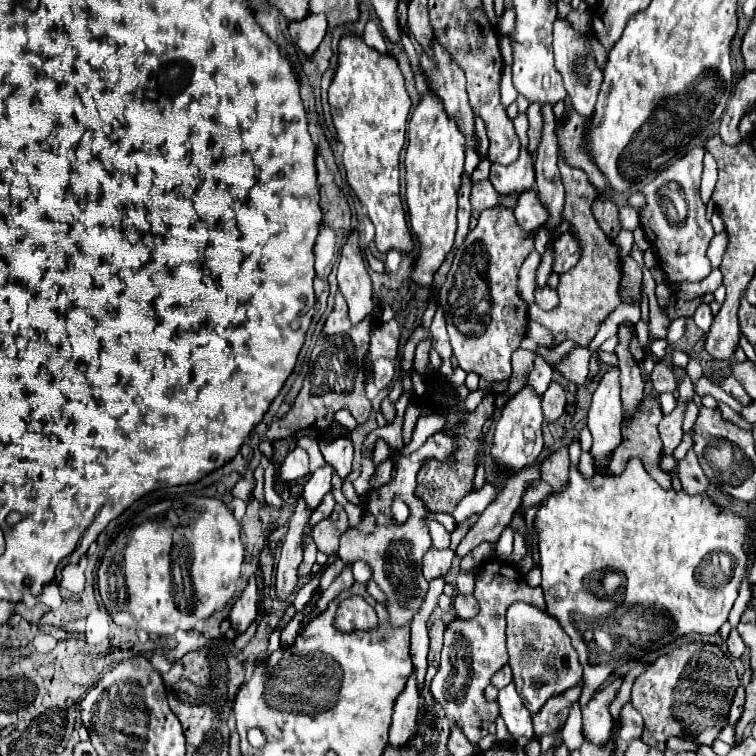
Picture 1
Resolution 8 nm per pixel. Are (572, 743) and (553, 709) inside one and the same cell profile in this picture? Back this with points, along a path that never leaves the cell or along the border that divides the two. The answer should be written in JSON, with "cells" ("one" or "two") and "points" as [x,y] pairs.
{"cells":"two","points":[[561,729],[564,727],[564,724],[566,723],[567,717],[569,716],[570,710],[573,708],[573,705],[576,702],[579,702]]}

